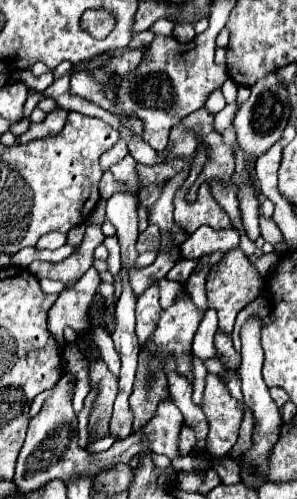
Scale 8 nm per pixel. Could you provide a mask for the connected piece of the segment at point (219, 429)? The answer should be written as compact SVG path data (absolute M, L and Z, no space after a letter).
M207 375L201 407L209 423L207 449L209 453L223 457L231 451L237 441L239 425L243 421L243 409L231 397L231 393L217 375Z

